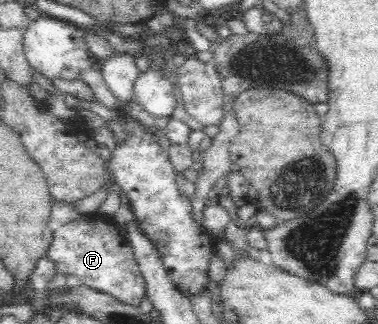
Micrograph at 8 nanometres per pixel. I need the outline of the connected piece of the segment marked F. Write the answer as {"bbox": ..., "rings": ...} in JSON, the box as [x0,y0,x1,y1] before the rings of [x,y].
{"bbox":[47,213,146,307],"rings":[[[99,213],[84,215],[79,221],[71,221],[53,234],[47,251],[48,258],[65,277],[73,275],[81,283],[129,306],[139,307],[146,294],[146,284],[140,272],[129,240],[113,226],[113,221]]]}

